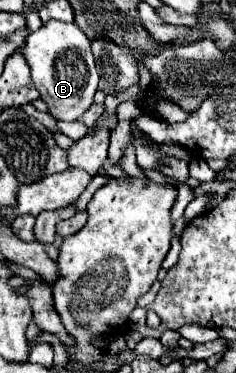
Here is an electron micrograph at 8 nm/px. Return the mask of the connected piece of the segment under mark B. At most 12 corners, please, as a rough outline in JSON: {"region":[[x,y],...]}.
{"region":[[49,20],[21,50],[55,120],[93,104],[99,74],[77,24]]}

